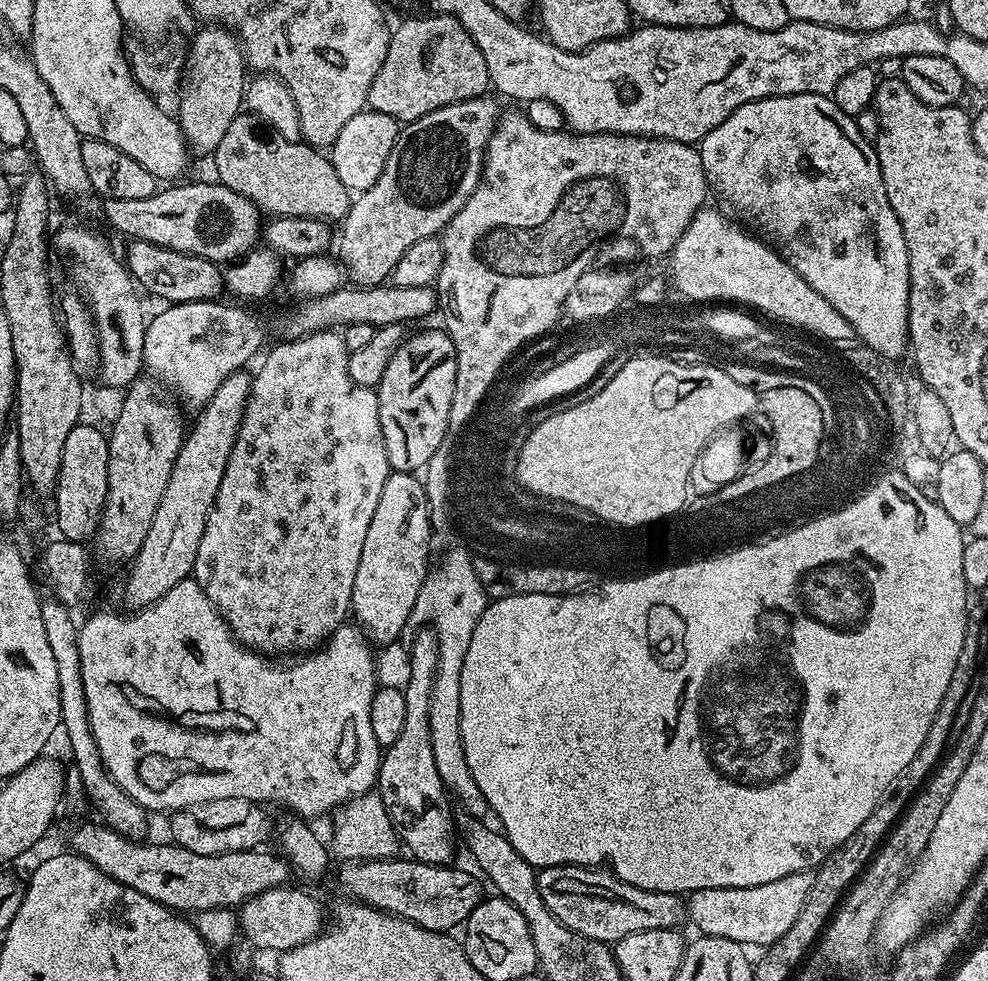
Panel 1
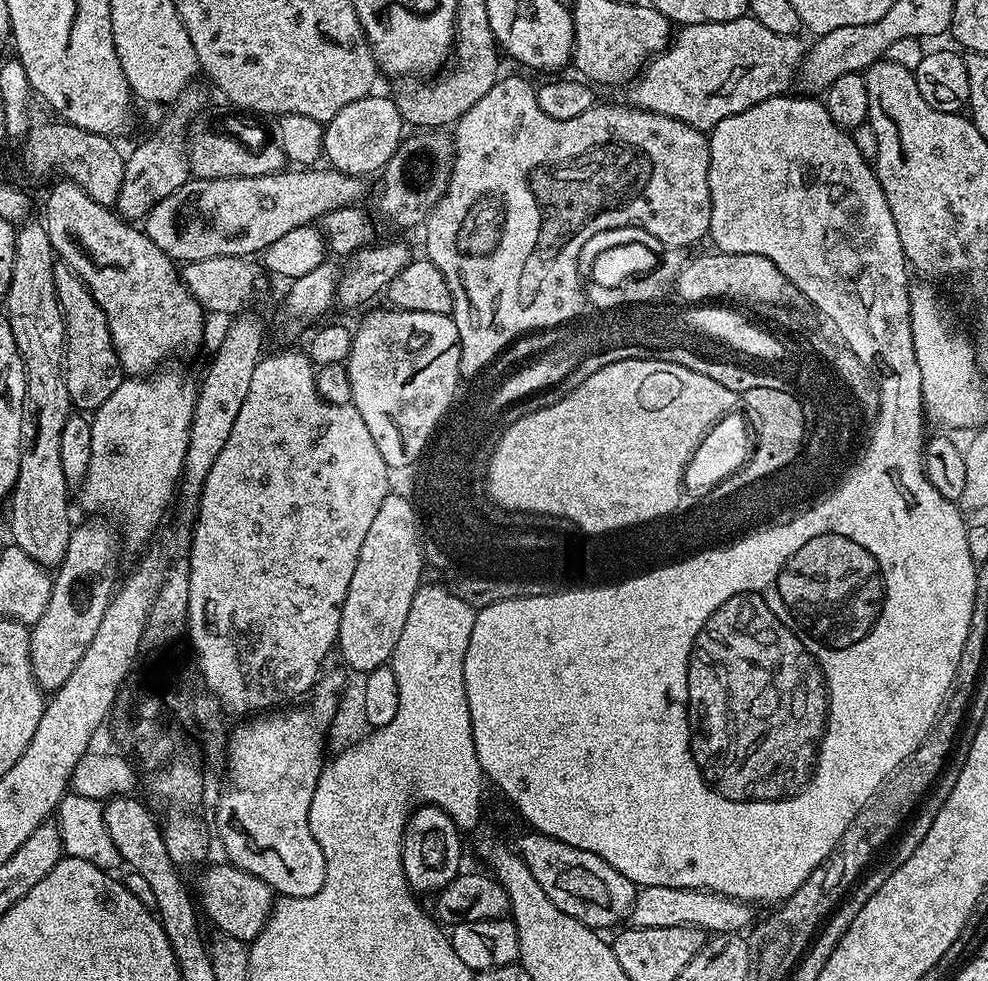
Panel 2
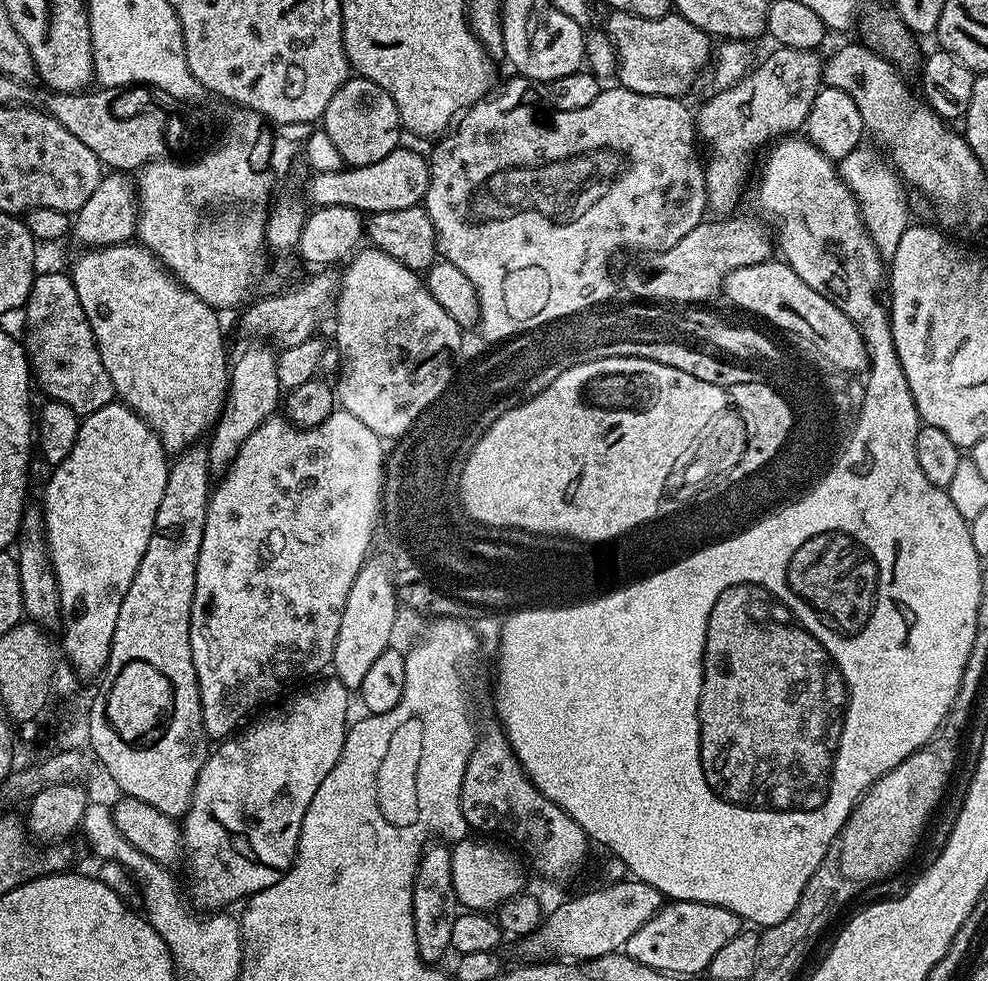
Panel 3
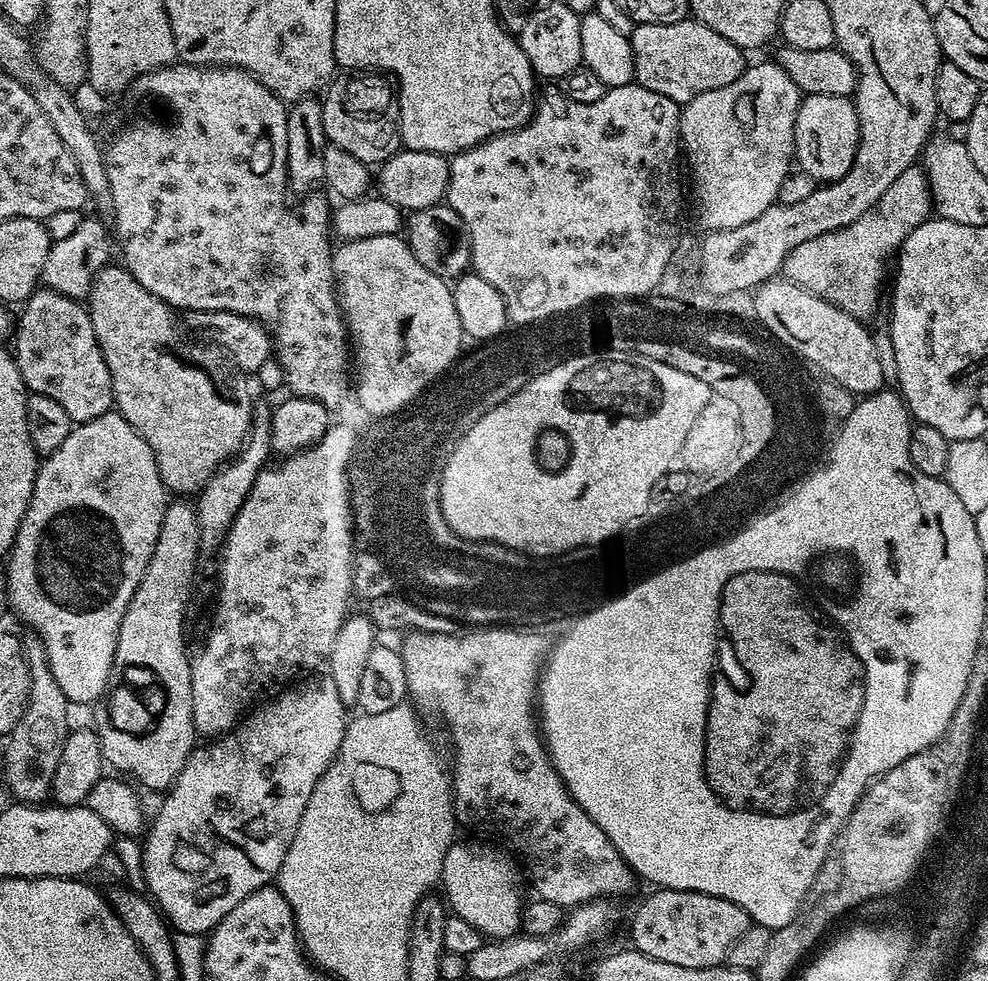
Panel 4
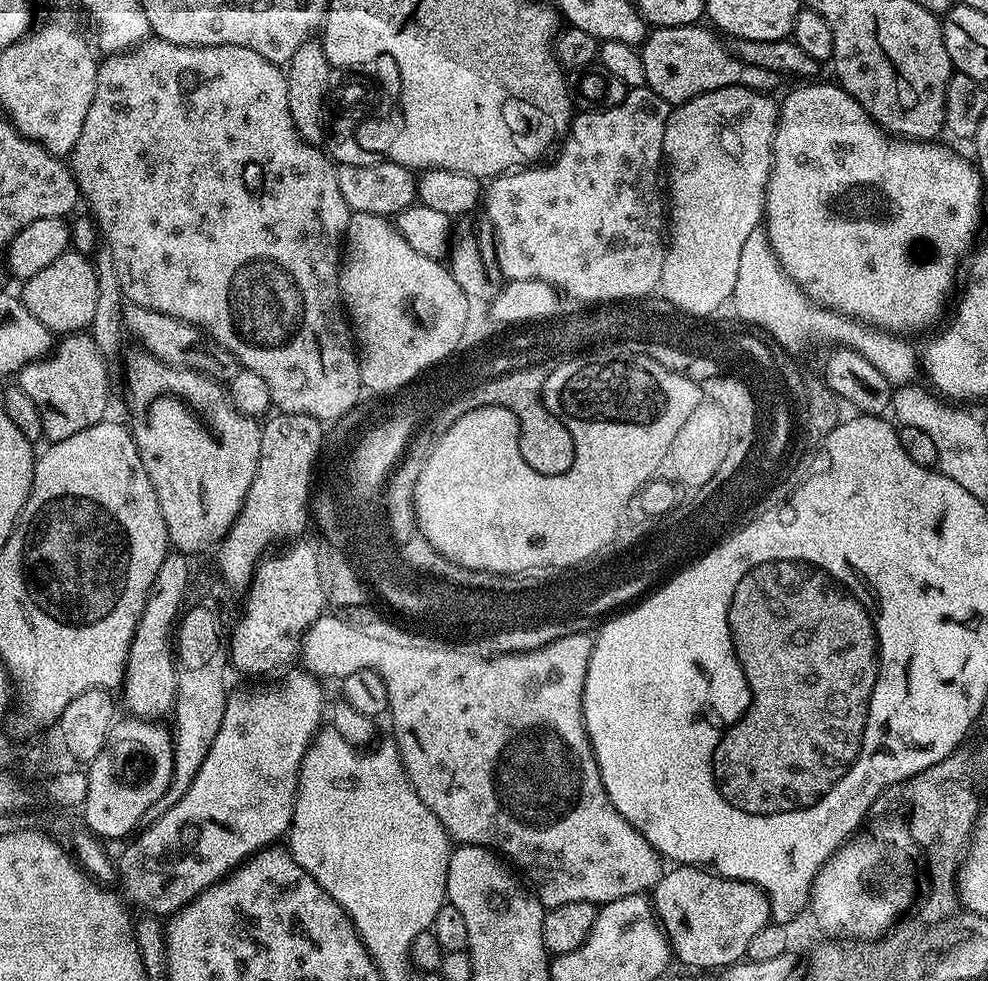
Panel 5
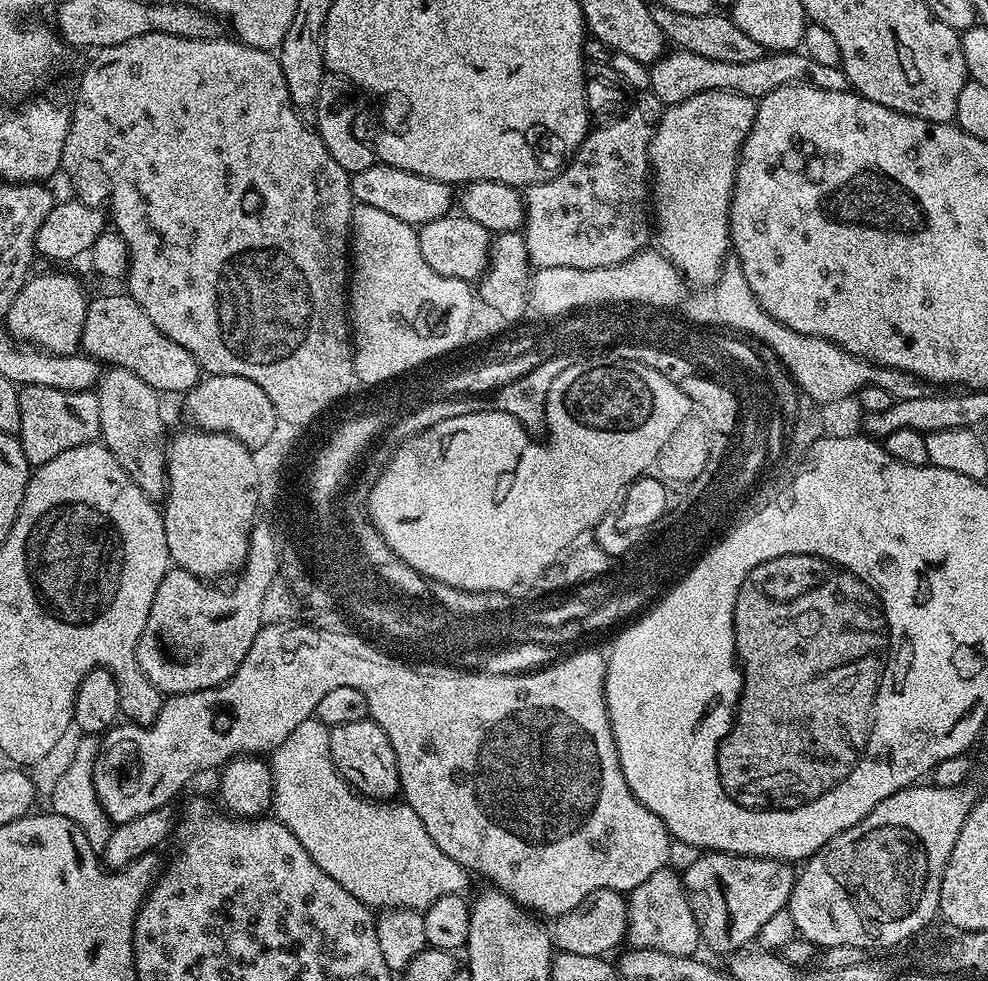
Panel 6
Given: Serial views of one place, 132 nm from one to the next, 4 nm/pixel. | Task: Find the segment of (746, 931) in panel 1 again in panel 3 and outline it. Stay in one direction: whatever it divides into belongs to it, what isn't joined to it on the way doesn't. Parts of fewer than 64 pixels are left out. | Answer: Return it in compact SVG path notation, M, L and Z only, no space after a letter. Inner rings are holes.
M635 878L605 885L605 888L596 888L558 905L549 916L547 913L540 927L523 941L525 950L532 955L529 957L575 958L587 962L621 951L630 934L642 930L642 926L646 926L646 922L650 922L666 903L666 897L658 889Z

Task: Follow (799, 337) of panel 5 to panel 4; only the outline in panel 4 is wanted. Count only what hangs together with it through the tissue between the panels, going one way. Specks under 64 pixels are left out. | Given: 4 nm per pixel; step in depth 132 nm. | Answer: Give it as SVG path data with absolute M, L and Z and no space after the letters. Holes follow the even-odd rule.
M919 167L907 168L890 185L886 194L882 194L882 198L878 198L878 202L870 206L870 210L862 214L862 218L858 218L858 222L840 228L836 232L827 232L818 238L810 238L802 242L802 246L794 246L794 250L790 250L790 254L784 260L783 275L791 283L807 288L809 292L815 292L823 300L828 300L844 312L849 312L856 320L868 322L880 304L880 286L884 278L885 259L891 252L893 255L894 250L899 249L915 228L925 224L933 212L933 200L927 176Z

